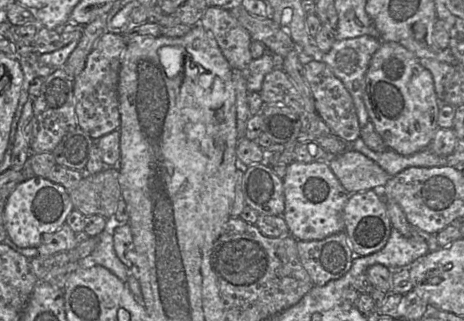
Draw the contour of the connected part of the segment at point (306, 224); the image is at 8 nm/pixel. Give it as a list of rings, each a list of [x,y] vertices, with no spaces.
[[[293,161],[287,165],[283,178],[284,211],[283,219],[289,234],[296,240],[322,240],[345,230],[343,209],[349,198],[327,161],[301,163]]]

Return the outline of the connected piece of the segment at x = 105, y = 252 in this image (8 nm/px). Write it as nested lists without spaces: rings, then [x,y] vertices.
[[[107,219],[106,228],[97,236],[98,241],[93,252],[87,258],[79,260],[79,262],[82,266],[100,265],[126,283],[130,275],[130,269],[117,257],[112,234],[113,219]]]

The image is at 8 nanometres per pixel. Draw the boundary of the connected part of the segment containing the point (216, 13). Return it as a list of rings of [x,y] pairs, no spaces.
[[[208,6],[200,24],[210,31],[232,70],[242,71],[252,61],[250,45],[252,38],[229,12],[228,7]]]

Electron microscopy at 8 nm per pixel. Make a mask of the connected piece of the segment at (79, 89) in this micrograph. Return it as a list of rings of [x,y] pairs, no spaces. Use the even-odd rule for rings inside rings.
[[[105,32],[88,55],[84,69],[74,79],[74,107],[78,126],[93,140],[120,127],[118,83],[126,45],[122,35]]]

